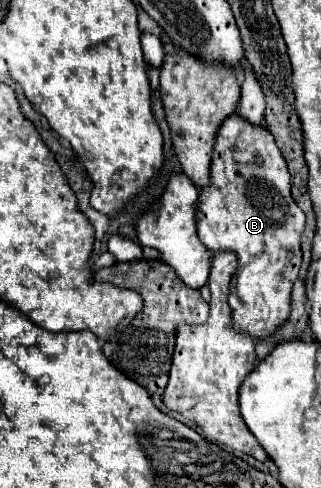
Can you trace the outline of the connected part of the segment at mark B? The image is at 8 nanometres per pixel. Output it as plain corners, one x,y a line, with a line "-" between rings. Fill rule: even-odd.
237,112
223,120
215,136
209,184
199,188
195,216
199,240
203,240
211,252
231,250
239,256
239,266
233,274
229,290
229,306
233,310
235,328
251,334
257,340
271,336
291,312
291,288
301,268
301,234
305,228
305,214
291,198
285,158
281,156
281,150
267,128
249,124

